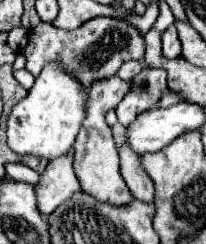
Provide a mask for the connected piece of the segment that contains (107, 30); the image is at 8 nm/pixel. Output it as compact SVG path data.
M99 16L71 32L59 30L55 26L49 26L47 22L41 22L39 26L35 26L35 34L33 34L33 28L29 30L29 42L23 48L23 54L27 58L25 68L33 76L37 76L45 64L57 62L67 74L73 74L77 78L77 82L81 82L85 86L85 92L89 92L89 86L93 82L115 76L123 62L141 60L145 54L145 44L143 44L143 36L131 24L117 20L117 18Z

